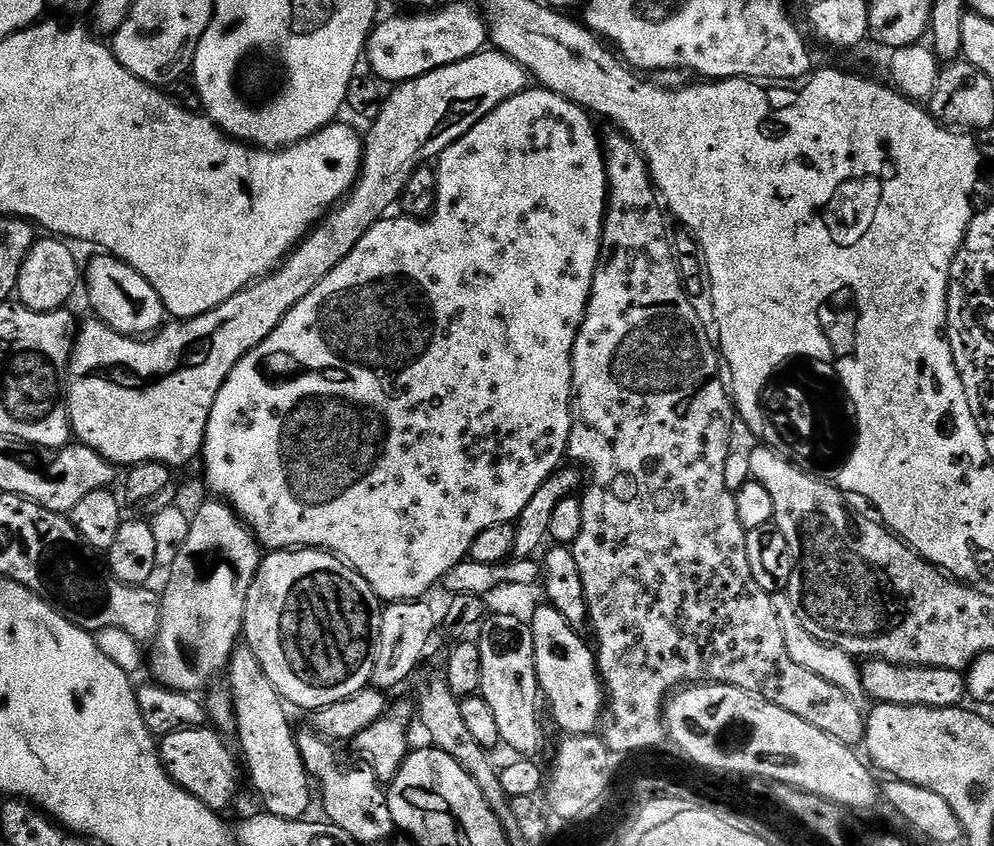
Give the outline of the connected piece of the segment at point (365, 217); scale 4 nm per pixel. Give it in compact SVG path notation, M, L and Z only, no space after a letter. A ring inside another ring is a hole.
M485 50L479 52L476 56L466 58L462 62L454 62L450 66L442 66L438 70L430 70L430 74L422 74L413 80L405 80L403 84L397 84L384 97L384 105L382 106L382 114L378 114L378 118L371 121L367 125L368 136L363 137L364 161L360 163L360 175L356 178L356 185L348 193L347 197L340 201L335 208L329 211L328 215L321 219L320 223L288 253L285 261L280 267L276 268L268 275L255 280L253 284L241 290L238 294L234 294L234 298L230 298L226 302L222 302L222 306L218 306L214 310L210 310L206 314L196 316L193 320L177 319L175 322L165 323L159 332L147 337L137 338L134 336L123 336L114 330L110 330L110 326L106 326L95 318L89 318L88 321L79 325L78 331L74 337L72 346L72 357L68 363L68 378L66 381L66 399L68 402L68 417L72 423L73 437L79 443L90 446L90 450L94 450L98 454L102 454L102 458L106 458L113 466L133 466L144 463L158 462L164 464L171 470L177 470L188 464L192 459L199 457L204 451L204 435L208 429L208 419L210 418L210 410L214 406L214 402L218 398L218 390L222 390L222 386L226 382L228 375L234 370L234 366L238 366L238 362L246 354L250 354L250 350L254 350L266 338L270 338L270 334L282 322L282 318L286 318L286 314L290 314L290 310L294 310L294 306L298 306L298 302L302 302L302 298L306 298L306 294L310 294L310 290L314 290L314 286L318 286L318 282L322 282L322 278L326 278L326 274L330 274L330 270L334 270L334 266L338 266L338 262L342 262L346 258L346 254L350 254L350 250L354 250L354 246L358 246L358 242L362 242L362 238L369 230L382 219L389 215L391 208L397 207L402 190L406 186L408 179L414 174L414 170L421 166L427 165L429 162L435 161L444 153L454 142L458 142L458 138L462 138L468 133L474 125L482 122L482 118L486 118L486 114L490 114L502 102L506 102L510 98L514 98L520 92L525 91L529 87L530 77L525 72L524 67L518 62L514 62L506 54L495 50Z

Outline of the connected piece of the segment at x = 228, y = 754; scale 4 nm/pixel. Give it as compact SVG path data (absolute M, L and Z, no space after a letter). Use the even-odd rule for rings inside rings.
M205 726L183 728L163 737L158 744L160 760L164 763L164 769L170 774L173 782L202 801L206 807L217 810L224 810L224 807L235 798L240 776L242 780L237 753L233 749L232 753L223 739L227 740L215 727Z

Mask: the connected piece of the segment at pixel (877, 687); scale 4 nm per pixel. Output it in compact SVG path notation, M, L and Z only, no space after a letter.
M868 660L863 665L864 695L876 704L917 704L927 708L955 708L966 700L966 676L958 668L918 668Z

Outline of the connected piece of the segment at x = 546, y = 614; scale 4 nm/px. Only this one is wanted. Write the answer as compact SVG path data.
M541 606L533 616L530 616L530 623L532 625L532 633L534 634L534 662L536 663L536 673L538 674L538 682L540 683L540 691L543 699L546 701L546 708L552 711L552 720L561 728L561 733L570 736L591 736L600 727L600 713L606 704L606 697L604 695L604 685L600 682L600 674L596 670L596 653L593 645L587 639L583 640L581 633L577 629L570 626L570 622L566 622L566 618L562 618L562 614L558 614L558 610Z

